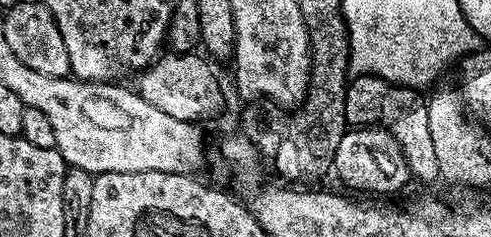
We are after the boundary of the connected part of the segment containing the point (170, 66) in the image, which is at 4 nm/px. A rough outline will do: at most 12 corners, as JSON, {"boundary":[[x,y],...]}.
{"boundary":[[197,52],[166,54],[135,90],[179,121],[204,124],[225,94]]}

